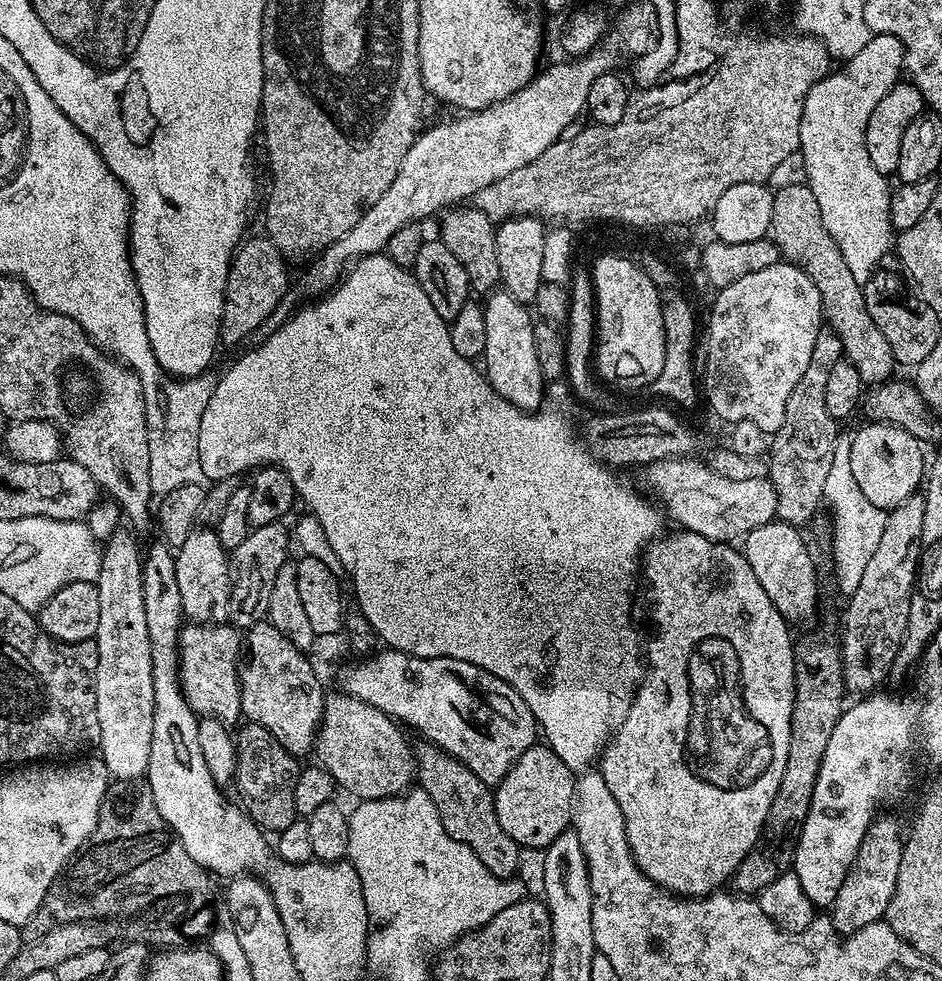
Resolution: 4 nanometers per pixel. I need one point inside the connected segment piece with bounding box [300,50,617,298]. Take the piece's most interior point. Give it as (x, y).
(452, 161)

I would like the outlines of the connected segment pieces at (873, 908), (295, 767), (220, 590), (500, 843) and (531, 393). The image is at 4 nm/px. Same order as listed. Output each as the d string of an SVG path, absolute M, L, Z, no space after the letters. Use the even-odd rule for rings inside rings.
M877 815L858 844L858 858L846 874L838 894L830 905L830 919L837 932L847 934L862 930L862 926L881 923L887 917L894 886L898 886L898 866L902 866L905 837L900 836L900 824L892 816Z
M245 723L244 729L234 736L236 747L236 774L234 784L244 795L243 807L255 824L259 824L268 834L279 834L298 819L294 806L294 786L300 777L301 765L266 730L257 724Z
M208 526L197 527L182 542L182 546L175 549L176 565L174 574L178 578L178 591L182 598L182 610L185 617L194 624L222 624L228 620L230 606L230 556L218 542L215 531Z
M420 742L420 745L415 745L414 761L418 787L430 794L430 802L434 802L446 834L450 834L450 838L454 838L459 844L474 850L478 862L482 862L482 866L486 866L490 874L515 877L521 847L512 841L510 834L506 834L506 830L502 830L502 825L498 823L493 789L480 781L474 770L430 743Z
M503 290L493 291L485 300L488 301L483 301L482 307L486 320L486 350L482 357L482 371L488 377L488 386L506 398L508 404L523 412L535 412L545 403L546 381L542 366L538 366L538 350L534 346L533 313L529 305L519 304Z

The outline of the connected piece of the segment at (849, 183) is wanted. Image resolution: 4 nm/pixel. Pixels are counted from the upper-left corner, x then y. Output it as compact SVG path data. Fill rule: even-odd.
M875 33L854 58L843 61L840 69L829 71L806 94L806 102L802 106L802 122L800 123L800 150L804 156L804 172L806 183L814 198L818 198L818 210L822 210L822 222L826 230L830 230L830 238L842 250L842 259L854 274L854 279L861 286L871 278L872 273L881 267L880 259L889 255L894 244L894 229L890 222L890 202L893 189L888 188L889 177L883 176L870 162L870 154L866 154L866 122L870 122L870 114L874 114L874 106L886 98L886 94L901 79L904 68L904 47L894 34Z

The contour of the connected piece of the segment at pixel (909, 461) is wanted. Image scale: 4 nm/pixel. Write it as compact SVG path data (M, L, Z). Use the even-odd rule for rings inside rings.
M861 423L860 429L852 432L852 445L850 446L850 469L858 488L862 494L873 503L874 506L883 510L897 508L906 498L912 496L921 487L926 476L926 456L921 441L915 440L906 430L902 430L893 424Z

